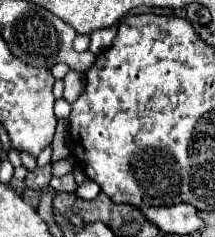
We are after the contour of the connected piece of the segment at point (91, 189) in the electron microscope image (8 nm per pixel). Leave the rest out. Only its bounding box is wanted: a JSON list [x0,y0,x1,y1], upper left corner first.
[75,178,101,198]

